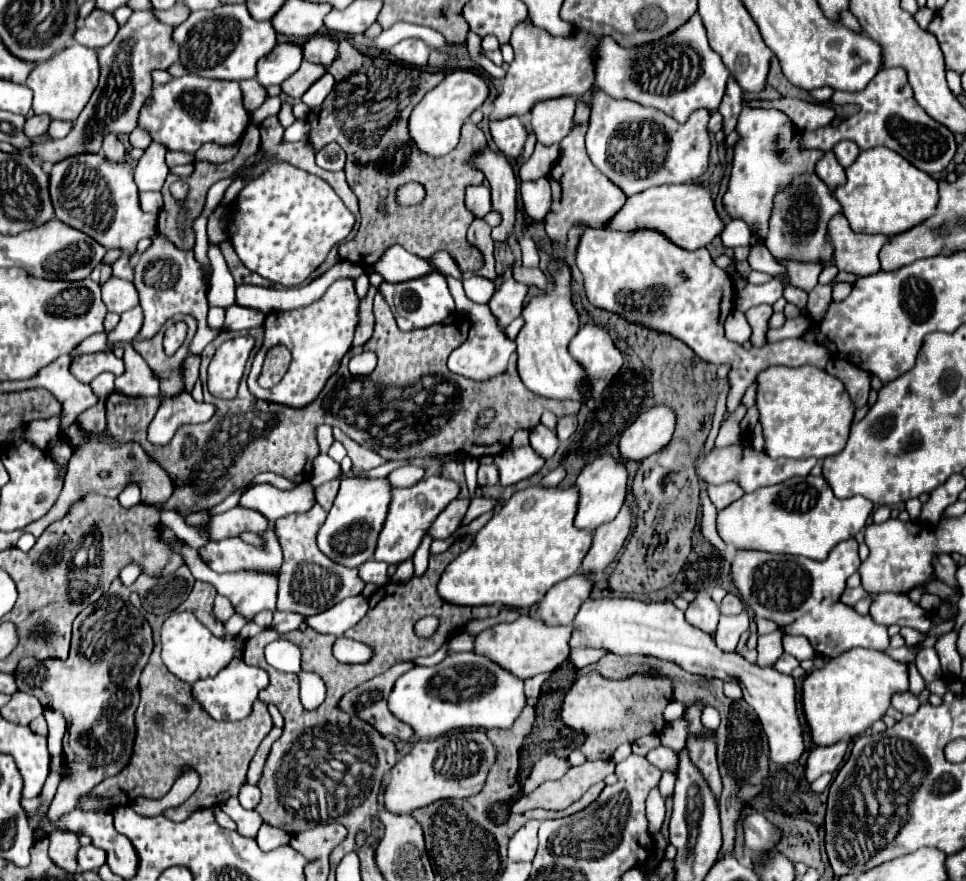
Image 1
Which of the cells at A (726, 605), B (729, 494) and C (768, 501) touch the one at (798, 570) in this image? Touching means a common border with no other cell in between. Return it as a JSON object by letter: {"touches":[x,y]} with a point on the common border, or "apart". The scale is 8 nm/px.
{"A":{"touches":[741,599]},"B":"apart","C":{"touches":[777,553]}}

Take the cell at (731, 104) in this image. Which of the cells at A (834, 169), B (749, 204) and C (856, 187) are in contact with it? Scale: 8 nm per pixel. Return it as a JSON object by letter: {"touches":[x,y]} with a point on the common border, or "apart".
{"A":"apart","B":{"touches":[738,117]},"C":"apart"}

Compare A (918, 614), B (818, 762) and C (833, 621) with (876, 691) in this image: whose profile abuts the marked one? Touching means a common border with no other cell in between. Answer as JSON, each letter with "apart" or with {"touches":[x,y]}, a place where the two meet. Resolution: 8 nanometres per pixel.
{"A":"apart","B":{"touches":[835,742]},"C":{"touches":[859,647]}}

